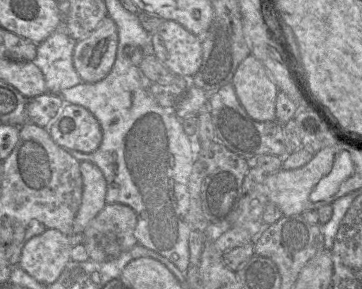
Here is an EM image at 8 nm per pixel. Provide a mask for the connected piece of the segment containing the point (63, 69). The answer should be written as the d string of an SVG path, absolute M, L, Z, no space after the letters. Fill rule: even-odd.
M62 22L50 37L38 44L33 63L44 75L47 93L60 95L63 90L84 83L73 65L76 43Z

